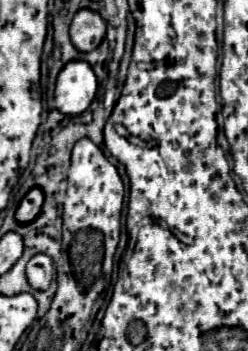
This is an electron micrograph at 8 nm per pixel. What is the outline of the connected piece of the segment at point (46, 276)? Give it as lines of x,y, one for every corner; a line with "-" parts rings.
34,255
28,265
26,265
26,275
28,275
28,283
34,289
46,291
54,279
54,263
48,255

